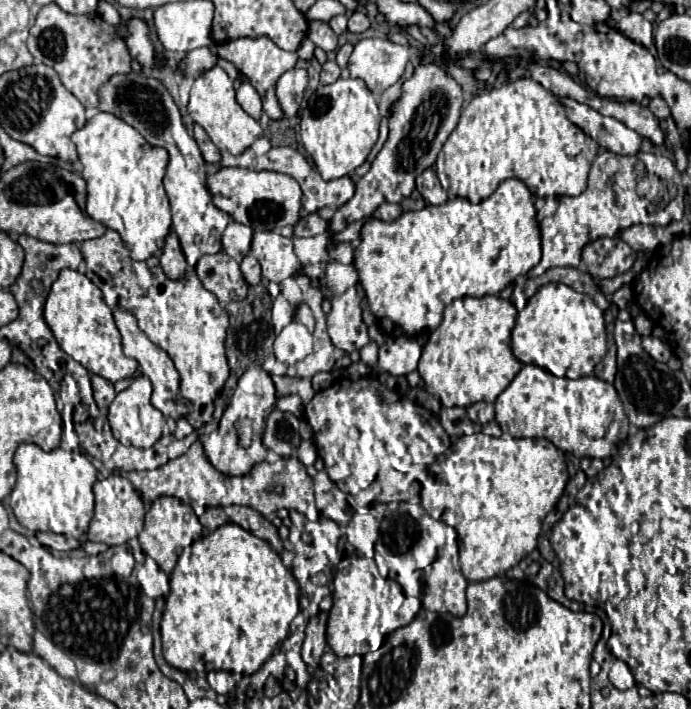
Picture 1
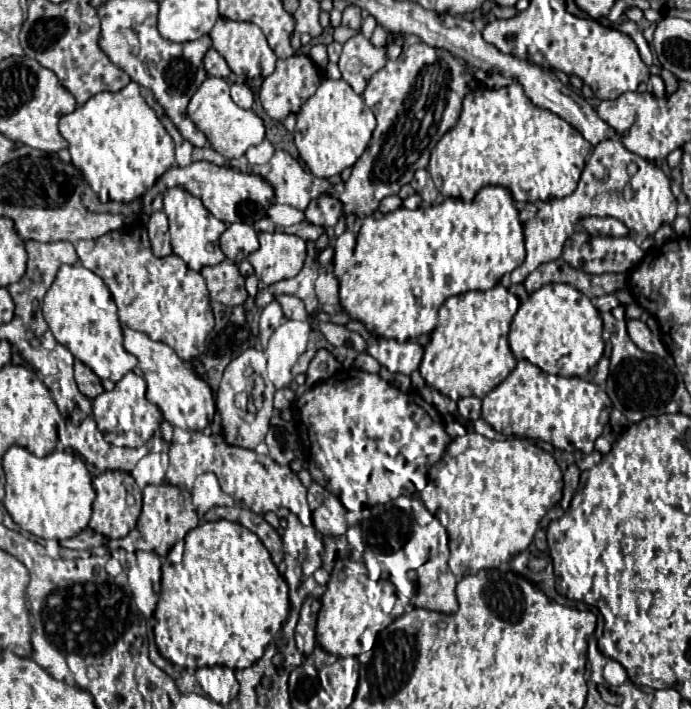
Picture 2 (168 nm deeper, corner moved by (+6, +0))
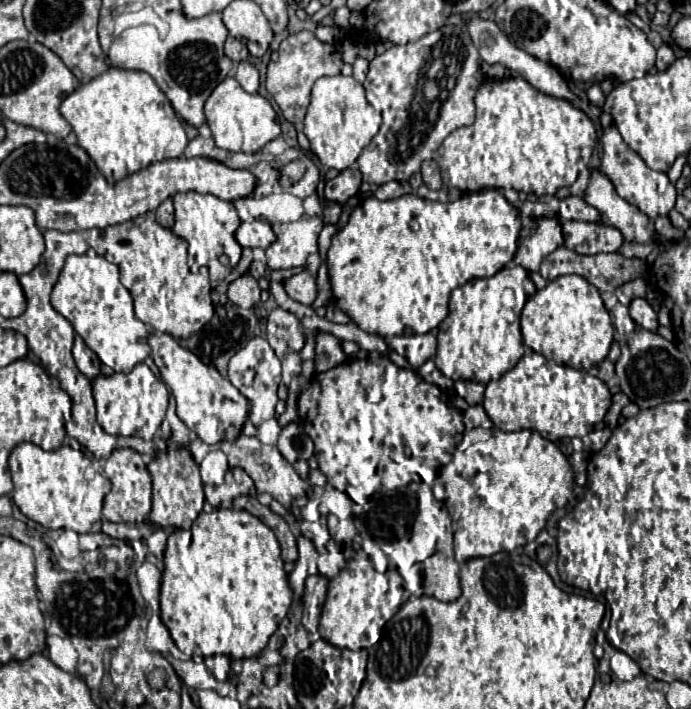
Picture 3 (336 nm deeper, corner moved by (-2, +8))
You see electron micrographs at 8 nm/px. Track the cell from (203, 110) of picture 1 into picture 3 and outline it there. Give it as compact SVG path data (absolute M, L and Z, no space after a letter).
M224 78L208 96L204 114L218 148L228 152L258 152L266 142L280 136L280 124L274 108L260 94L248 94L234 78Z

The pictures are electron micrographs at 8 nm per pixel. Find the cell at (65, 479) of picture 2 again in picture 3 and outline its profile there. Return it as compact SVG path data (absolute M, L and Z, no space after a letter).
M20 442L10 452L10 474L14 482L12 500L24 516L38 522L48 530L74 530L78 534L90 532L96 522L102 520L102 500L110 490L110 482L96 474L92 480L86 480L86 468L92 466L90 456L72 446L60 446L58 450L42 450L32 442Z

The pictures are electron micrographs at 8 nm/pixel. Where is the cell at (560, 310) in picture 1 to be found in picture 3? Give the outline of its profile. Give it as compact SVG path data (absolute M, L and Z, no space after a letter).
M576 274L558 276L550 280L546 288L530 296L520 316L520 328L528 348L542 354L546 360L578 370L590 370L594 364L602 362L614 340L612 318L604 308L600 292Z

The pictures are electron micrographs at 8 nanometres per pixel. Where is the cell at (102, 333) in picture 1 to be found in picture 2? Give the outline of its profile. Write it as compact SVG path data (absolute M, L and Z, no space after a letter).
M62 264L58 276L44 296L42 306L44 318L54 334L54 338L64 344L74 358L84 362L98 378L108 378L118 382L126 372L130 372L138 360L126 352L122 340L122 326L118 320L118 308L112 300L110 290L92 270L82 264Z

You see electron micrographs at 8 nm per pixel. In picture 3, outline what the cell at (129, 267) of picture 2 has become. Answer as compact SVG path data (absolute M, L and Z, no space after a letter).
M146 212L104 230L92 228L88 230L88 244L98 256L120 266L120 282L134 298L134 314L152 330L174 338L190 338L212 320L214 306L210 298L212 286L208 268L190 272L186 264L186 240L174 236L172 230L162 228L156 222L154 212Z

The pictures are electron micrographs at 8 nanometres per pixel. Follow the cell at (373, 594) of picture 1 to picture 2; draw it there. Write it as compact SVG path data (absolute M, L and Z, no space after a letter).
M354 560L336 562L328 588L320 600L322 608L318 612L316 642L334 656L358 656L370 650L370 642L374 642L372 636L402 615L408 605L398 598L396 588L390 581L371 580L366 576L364 562Z

